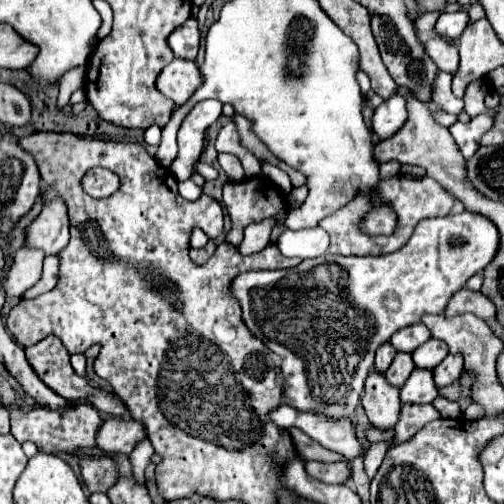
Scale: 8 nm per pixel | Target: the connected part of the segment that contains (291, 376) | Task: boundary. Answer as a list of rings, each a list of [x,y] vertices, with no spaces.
[[[460,212],[460,214],[448,214],[442,218],[426,218],[420,220],[412,238],[408,240],[406,246],[402,246],[400,250],[392,252],[392,254],[384,254],[384,256],[334,256],[334,254],[324,254],[312,260],[304,260],[302,264],[298,264],[296,268],[288,268],[288,270],[254,270],[254,272],[242,272],[238,274],[232,284],[230,284],[230,294],[238,300],[240,308],[242,308],[242,320],[248,326],[248,330],[262,340],[274,354],[278,354],[282,358],[280,364],[280,372],[282,372],[282,380],[284,380],[284,398],[290,402],[292,408],[298,408],[300,412],[322,412],[322,416],[352,416],[358,402],[360,402],[360,394],[364,392],[364,382],[368,372],[374,366],[374,352],[378,346],[386,344],[390,340],[390,336],[394,332],[398,332],[398,328],[406,328],[410,324],[418,324],[422,322],[422,316],[426,314],[442,314],[446,304],[450,302],[450,296],[454,296],[454,292],[458,292],[466,280],[478,272],[482,272],[486,268],[486,264],[494,258],[496,250],[498,250],[498,228],[494,224],[490,224],[490,220],[486,216],[480,214],[472,214],[472,212]]]

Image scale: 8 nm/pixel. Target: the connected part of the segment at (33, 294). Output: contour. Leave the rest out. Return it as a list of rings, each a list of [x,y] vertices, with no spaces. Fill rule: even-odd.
[[[46,256],[44,268],[42,268],[42,278],[32,288],[28,288],[22,294],[22,298],[26,298],[26,300],[38,298],[40,294],[50,292],[56,286],[56,282],[58,282],[58,256]]]

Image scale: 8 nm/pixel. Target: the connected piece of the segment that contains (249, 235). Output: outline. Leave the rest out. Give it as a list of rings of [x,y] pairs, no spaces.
[[[264,220],[260,224],[250,224],[246,228],[246,236],[238,250],[242,254],[256,254],[260,252],[268,242],[270,242],[270,232],[272,232],[272,220]]]

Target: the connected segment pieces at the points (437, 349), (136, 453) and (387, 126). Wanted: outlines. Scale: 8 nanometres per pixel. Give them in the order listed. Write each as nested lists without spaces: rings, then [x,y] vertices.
[[[430,338],[426,344],[422,344],[420,348],[416,348],[416,352],[412,352],[412,360],[414,360],[416,368],[432,370],[446,354],[448,354],[446,344],[442,340]]]
[[[144,438],[144,440],[140,440],[140,442],[134,446],[134,450],[132,450],[130,456],[128,456],[138,485],[145,484],[144,468],[148,466],[152,454],[154,454],[154,448],[152,448],[152,444]]]
[[[392,96],[390,100],[382,102],[372,114],[372,128],[380,140],[390,138],[408,118],[406,100],[402,96]]]

